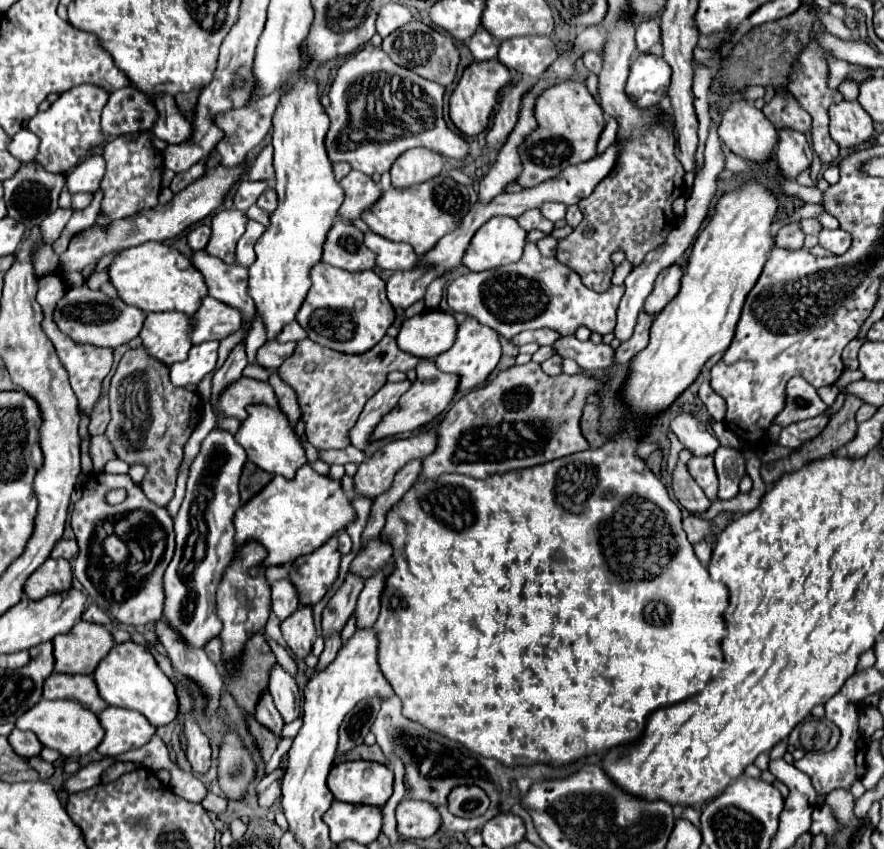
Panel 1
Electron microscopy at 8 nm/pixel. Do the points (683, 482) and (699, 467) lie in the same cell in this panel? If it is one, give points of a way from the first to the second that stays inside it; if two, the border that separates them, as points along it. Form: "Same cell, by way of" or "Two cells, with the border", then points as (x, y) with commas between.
Two cells, with the border (687, 464), (689, 473), (692, 475), (692, 478), (696, 480), (698, 486), (700, 486), (700, 488), (704, 490), (706, 496), (711, 501)

